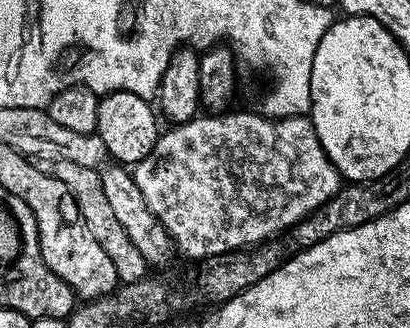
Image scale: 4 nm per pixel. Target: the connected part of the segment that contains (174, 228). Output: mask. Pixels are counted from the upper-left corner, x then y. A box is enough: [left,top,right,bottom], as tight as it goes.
[131,112,343,260]

